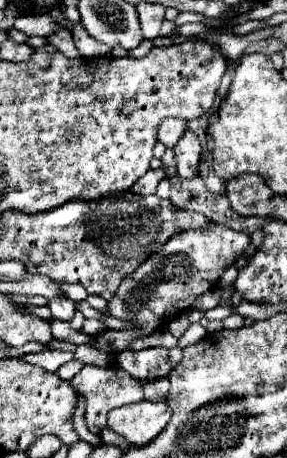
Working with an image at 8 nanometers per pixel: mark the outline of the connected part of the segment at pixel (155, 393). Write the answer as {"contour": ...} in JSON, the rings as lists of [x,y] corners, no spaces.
{"contour":[[[155,381],[155,385],[143,387],[147,393],[147,401],[165,401],[169,395],[169,381]]]}

